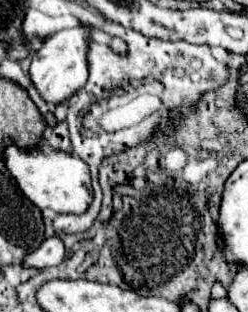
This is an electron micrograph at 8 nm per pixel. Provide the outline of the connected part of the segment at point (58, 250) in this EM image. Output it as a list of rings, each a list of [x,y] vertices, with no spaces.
[[[52,236],[52,238],[46,238],[38,250],[28,254],[28,258],[24,258],[24,266],[26,268],[34,266],[40,270],[48,266],[56,266],[64,260],[64,254],[66,254],[64,242],[58,236]]]

